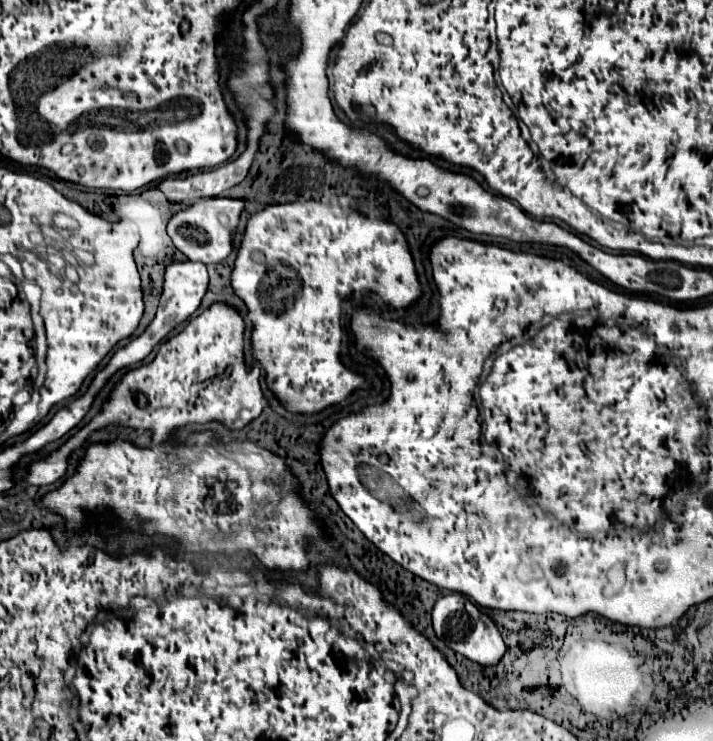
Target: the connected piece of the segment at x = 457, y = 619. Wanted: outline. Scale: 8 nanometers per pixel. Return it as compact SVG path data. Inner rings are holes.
M460 594L442 596L434 604L434 610L432 610L432 626L434 626L434 634L448 648L452 648L456 654L462 654L480 666L496 666L506 652L506 644L504 644L496 624L490 620L488 614L484 614L466 596L460 596Z

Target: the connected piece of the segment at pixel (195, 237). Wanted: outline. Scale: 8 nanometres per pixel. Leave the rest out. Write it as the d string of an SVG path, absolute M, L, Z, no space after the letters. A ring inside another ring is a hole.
M202 198L188 208L176 212L168 222L168 236L174 246L190 260L204 264L220 264L234 250L234 232L240 222L240 212L244 208L242 200L234 198Z

